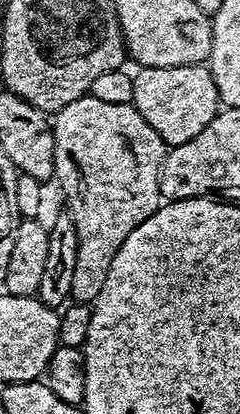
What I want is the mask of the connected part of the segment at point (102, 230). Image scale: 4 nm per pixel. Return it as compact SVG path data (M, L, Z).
M91 95L74 99L51 118L54 135L54 181L64 192L66 212L74 219L74 231L78 231L78 256L74 262L74 276L70 283L71 300L76 303L91 303L106 283L106 274L118 247L126 243L126 235L138 227L162 204L160 195L160 165L164 162L166 146L162 135L142 119L136 106L126 103L102 103Z

